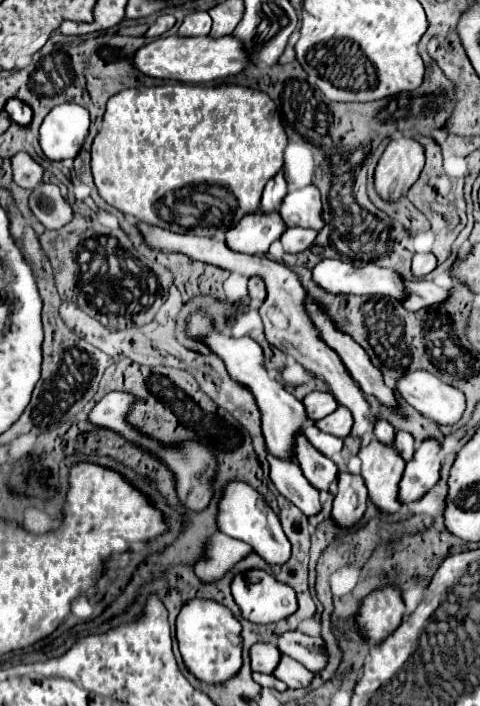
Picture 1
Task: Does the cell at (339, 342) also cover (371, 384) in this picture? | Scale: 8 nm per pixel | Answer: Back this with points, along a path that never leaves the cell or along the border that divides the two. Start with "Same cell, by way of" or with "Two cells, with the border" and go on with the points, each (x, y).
Same cell, by way of (353, 365)

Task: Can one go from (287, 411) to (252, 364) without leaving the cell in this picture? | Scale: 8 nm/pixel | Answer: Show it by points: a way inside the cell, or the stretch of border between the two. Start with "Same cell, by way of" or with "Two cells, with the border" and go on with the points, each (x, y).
Same cell, by way of (284, 411)

